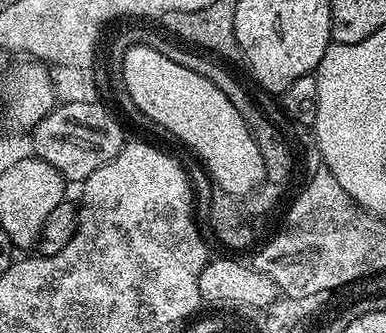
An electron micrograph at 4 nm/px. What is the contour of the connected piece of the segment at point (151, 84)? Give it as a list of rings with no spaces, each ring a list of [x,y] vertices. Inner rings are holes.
[[[134,46],[127,51],[123,59],[122,81],[124,94],[129,95],[131,103],[142,110],[146,117],[158,122],[169,131],[173,139],[177,138],[185,147],[190,147],[198,155],[200,166],[211,173],[212,181],[225,183],[228,191],[251,191],[257,178],[263,174],[263,164],[259,157],[259,145],[255,145],[255,137],[249,126],[243,121],[239,109],[231,105],[231,101],[207,77],[199,77],[199,73],[191,73],[191,69],[183,69],[171,61],[171,57],[163,57],[155,49]]]

